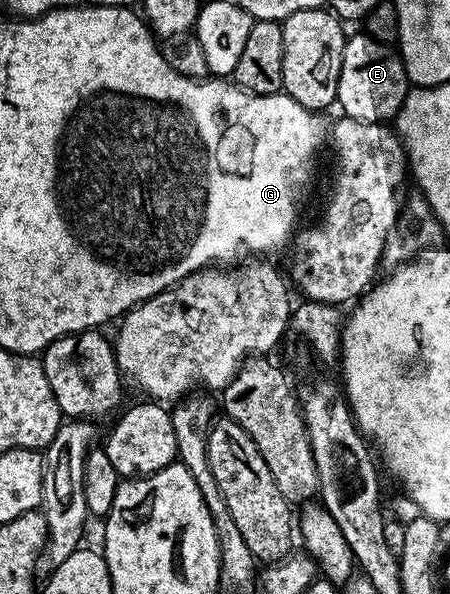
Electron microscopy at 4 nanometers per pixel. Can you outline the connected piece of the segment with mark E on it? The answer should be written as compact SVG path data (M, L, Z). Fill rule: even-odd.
M367 33L359 34L349 34L344 40L336 103L347 118L387 124L395 120L410 90L404 61L389 44L374 41Z

